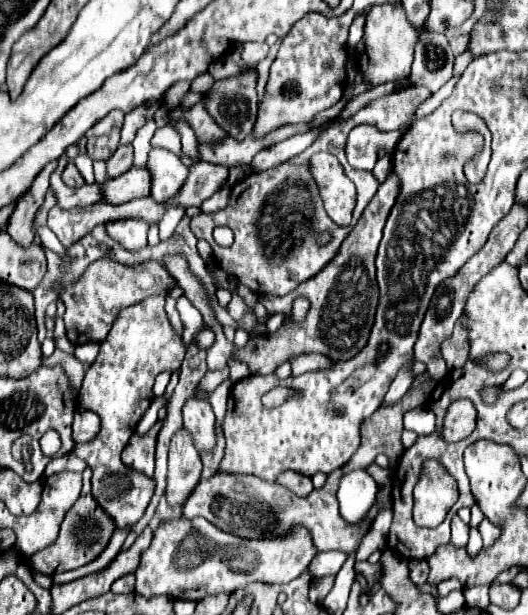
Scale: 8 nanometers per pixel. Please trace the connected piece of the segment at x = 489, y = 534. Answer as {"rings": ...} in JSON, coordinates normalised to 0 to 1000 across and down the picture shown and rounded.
{"rings":[[[915,844],[915,847],[907,850],[907,863],[911,863],[911,873],[915,873],[915,886],[919,886],[919,889],[926,889],[926,886],[945,873],[945,857],[934,857],[934,854],[926,850],[926,844]]]}

